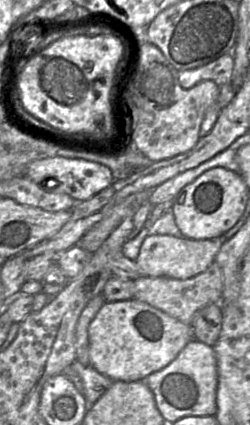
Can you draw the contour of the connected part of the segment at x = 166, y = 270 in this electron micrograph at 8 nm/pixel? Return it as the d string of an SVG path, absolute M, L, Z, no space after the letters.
M148 235L143 240L136 263L142 276L189 279L204 272L223 243L218 240L192 240L171 235Z

